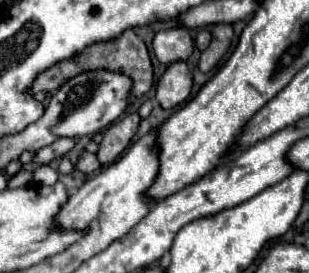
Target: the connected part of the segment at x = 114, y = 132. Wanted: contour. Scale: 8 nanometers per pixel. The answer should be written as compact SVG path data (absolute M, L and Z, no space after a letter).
M127 114L125 118L113 122L105 132L97 150L97 160L101 166L109 166L131 142L139 126L139 114Z

